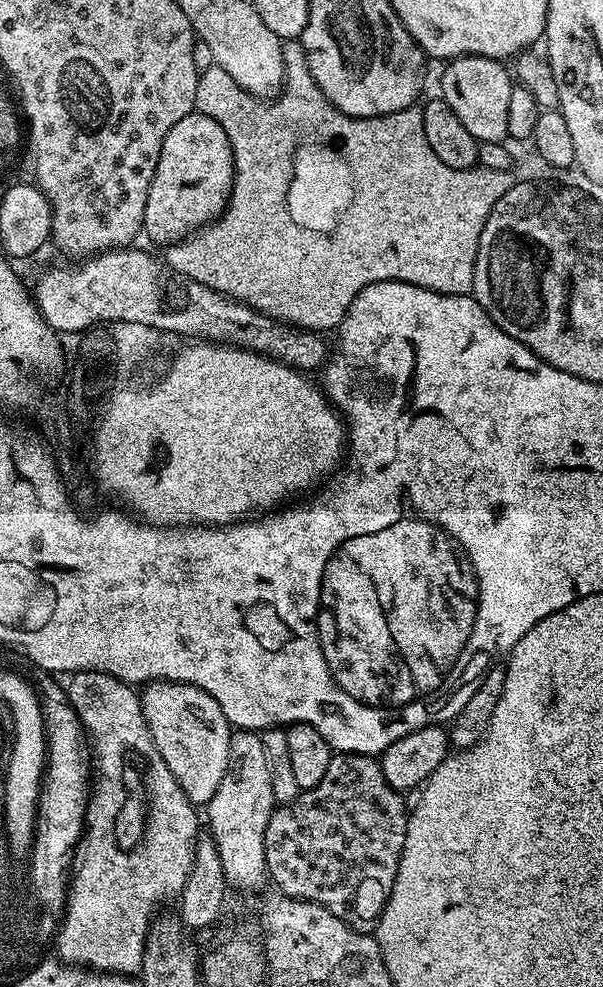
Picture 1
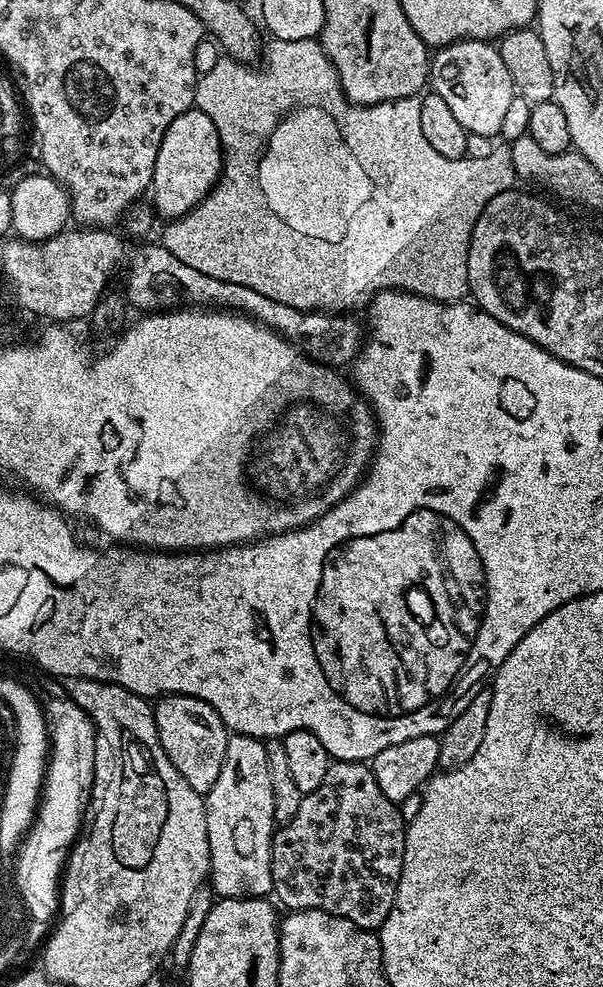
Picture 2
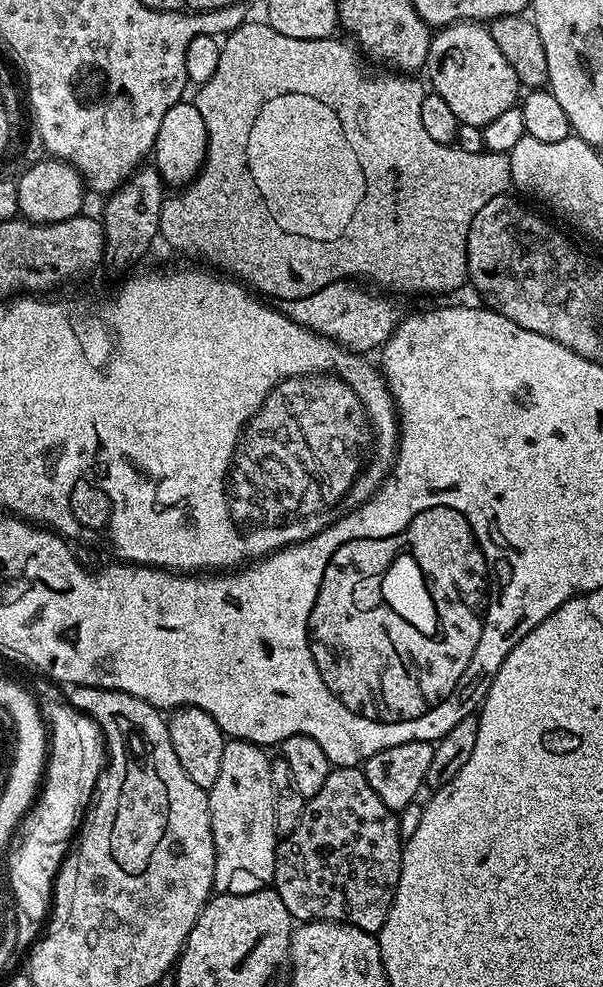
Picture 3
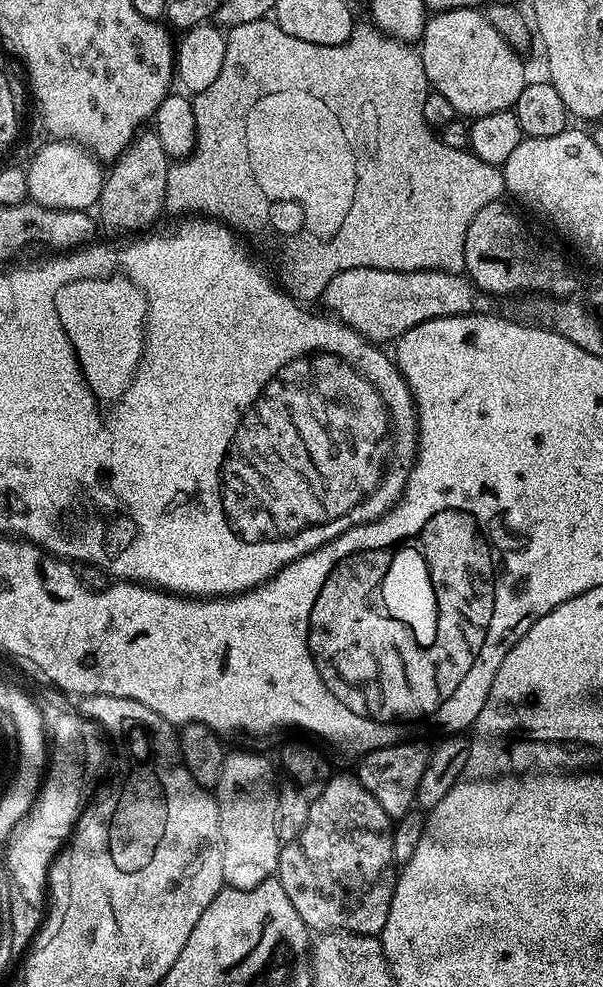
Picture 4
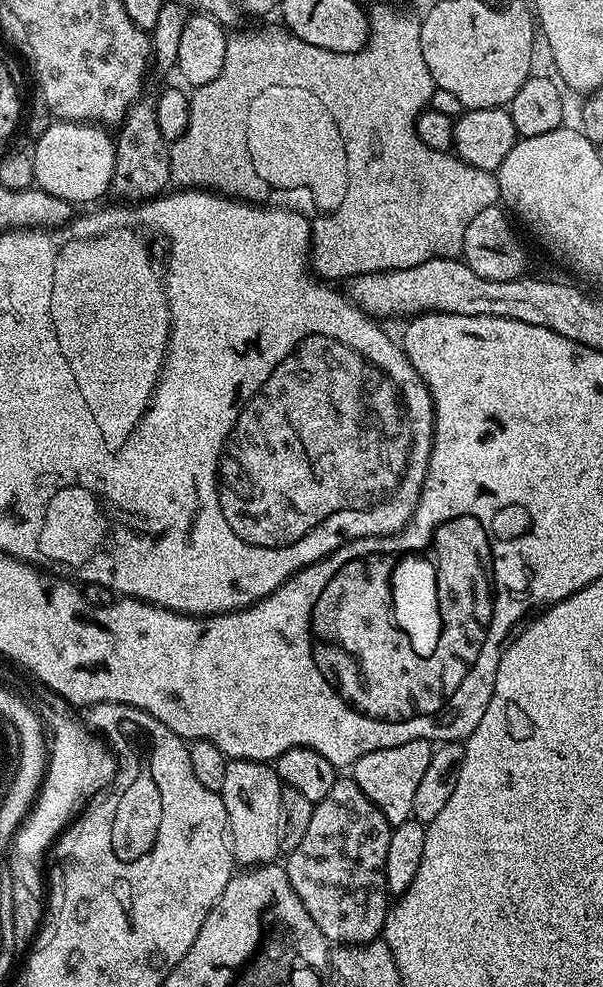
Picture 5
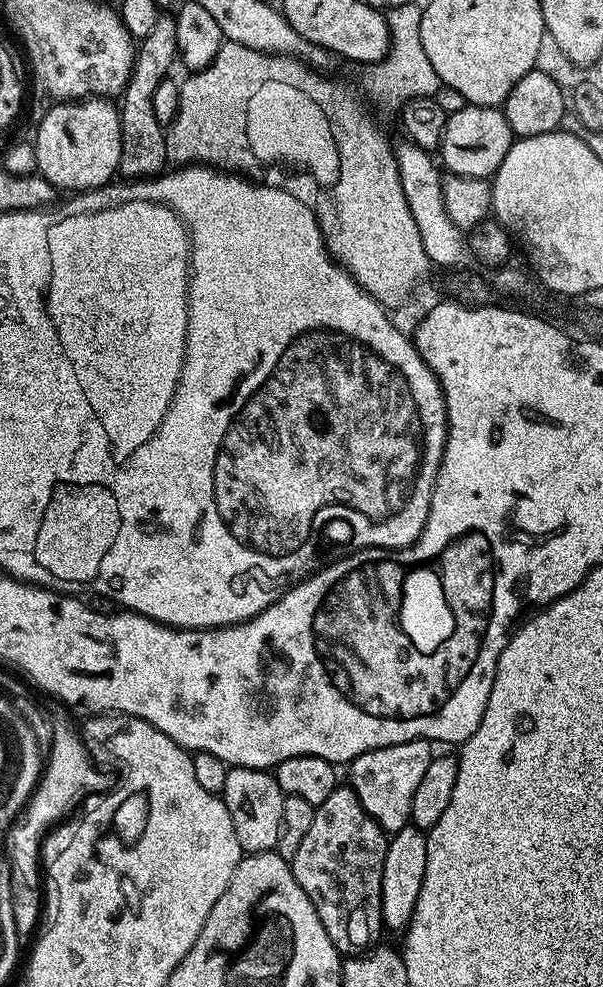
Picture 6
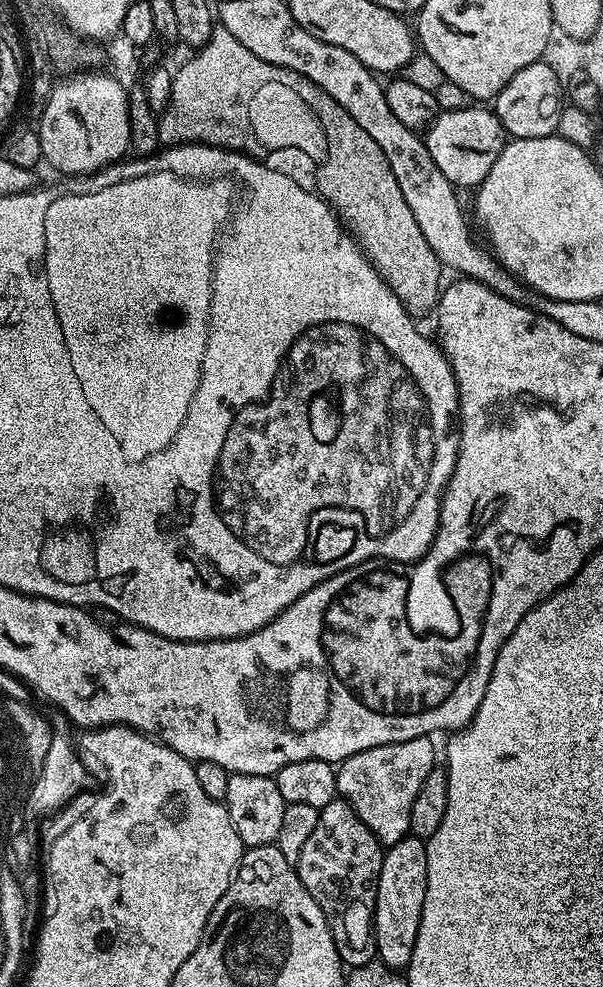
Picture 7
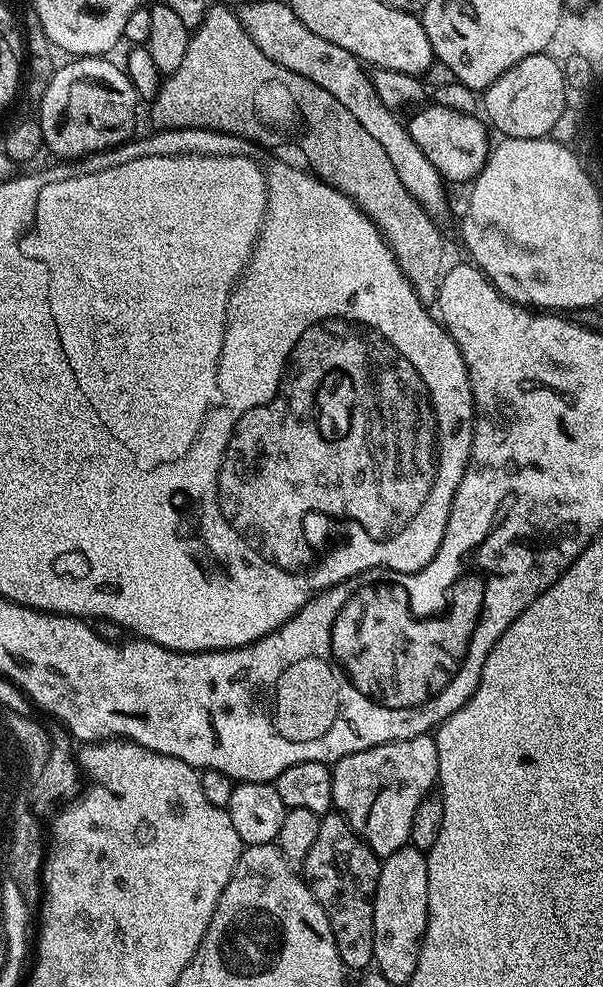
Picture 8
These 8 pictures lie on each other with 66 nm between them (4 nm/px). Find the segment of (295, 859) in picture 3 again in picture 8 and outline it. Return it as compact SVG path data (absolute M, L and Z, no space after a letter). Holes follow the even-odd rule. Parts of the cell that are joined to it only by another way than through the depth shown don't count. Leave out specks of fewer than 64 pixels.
M333 810L320 816L318 834L314 838L314 846L310 846L310 854L306 854L302 875L330 922L338 954L348 970L367 969L373 963L372 903L380 862L381 857L375 856L367 848L339 812Z

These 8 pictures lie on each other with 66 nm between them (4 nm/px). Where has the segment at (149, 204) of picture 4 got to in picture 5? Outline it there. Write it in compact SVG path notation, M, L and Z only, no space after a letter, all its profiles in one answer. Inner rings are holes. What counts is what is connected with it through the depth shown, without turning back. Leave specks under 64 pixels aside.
M148 94L141 95L139 100L135 100L132 107L128 109L128 115L120 121L118 131L115 133L116 157L114 158L114 174L112 175L111 195L116 195L115 199L120 202L139 202L142 200L154 200L161 195L172 184L170 178L170 154L168 149L170 142L158 130L158 114L156 113L156 101Z

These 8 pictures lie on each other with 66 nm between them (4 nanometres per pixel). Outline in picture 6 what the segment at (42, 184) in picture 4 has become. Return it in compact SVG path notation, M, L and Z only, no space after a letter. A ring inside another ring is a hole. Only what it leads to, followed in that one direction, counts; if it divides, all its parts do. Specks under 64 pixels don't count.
M90 96L82 100L53 103L41 124L34 128L34 134L36 172L45 176L58 190L69 188L72 194L88 192L91 188L101 188L104 184L113 183L114 177L119 173L122 126L119 107L111 99Z

